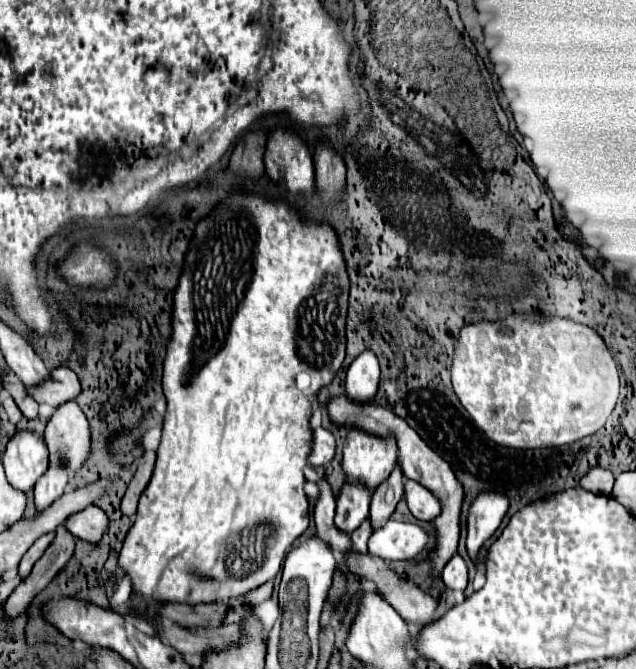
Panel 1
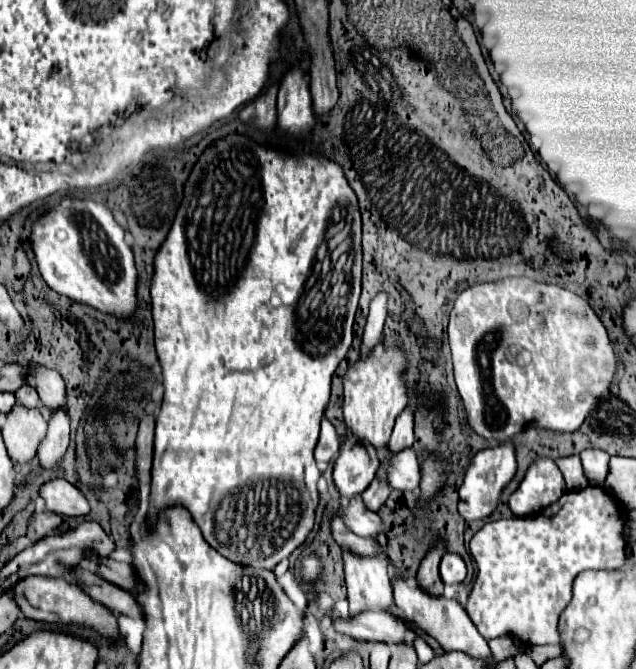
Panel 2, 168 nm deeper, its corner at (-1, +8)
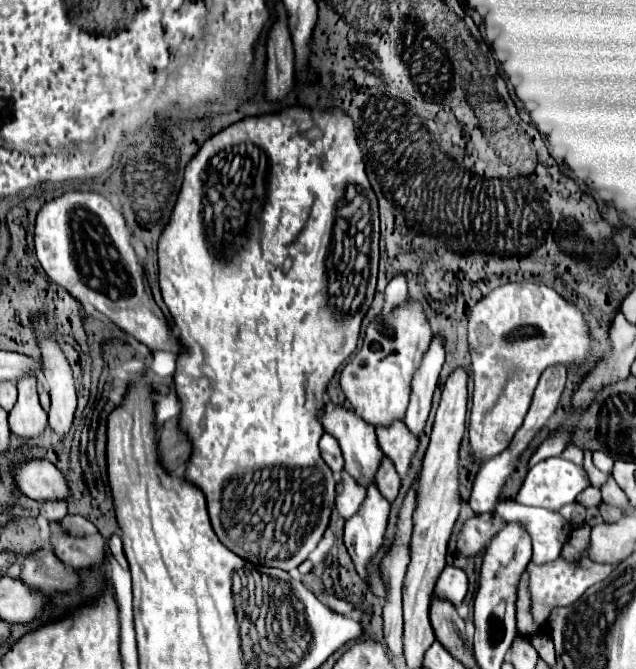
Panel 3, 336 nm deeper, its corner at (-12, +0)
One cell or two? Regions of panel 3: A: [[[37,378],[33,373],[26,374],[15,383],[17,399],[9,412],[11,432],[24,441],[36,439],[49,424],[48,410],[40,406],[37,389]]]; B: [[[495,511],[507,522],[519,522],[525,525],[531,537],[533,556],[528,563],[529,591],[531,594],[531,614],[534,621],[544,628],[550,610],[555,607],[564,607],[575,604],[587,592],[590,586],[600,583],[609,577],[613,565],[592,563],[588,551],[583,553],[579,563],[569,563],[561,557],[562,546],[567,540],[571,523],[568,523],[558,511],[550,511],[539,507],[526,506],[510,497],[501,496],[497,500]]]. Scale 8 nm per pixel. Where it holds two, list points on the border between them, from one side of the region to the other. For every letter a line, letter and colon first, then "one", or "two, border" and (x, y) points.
A: one
B: two, border (560, 557), (540, 564), (531, 561)

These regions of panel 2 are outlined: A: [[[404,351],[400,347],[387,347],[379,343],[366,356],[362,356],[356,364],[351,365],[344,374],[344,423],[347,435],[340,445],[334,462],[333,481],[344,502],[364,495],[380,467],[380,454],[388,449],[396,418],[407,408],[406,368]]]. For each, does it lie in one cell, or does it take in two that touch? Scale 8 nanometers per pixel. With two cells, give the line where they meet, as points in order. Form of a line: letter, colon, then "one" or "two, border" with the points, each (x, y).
A: two, border (347, 434), (356, 441), (370, 446), (379, 455)

